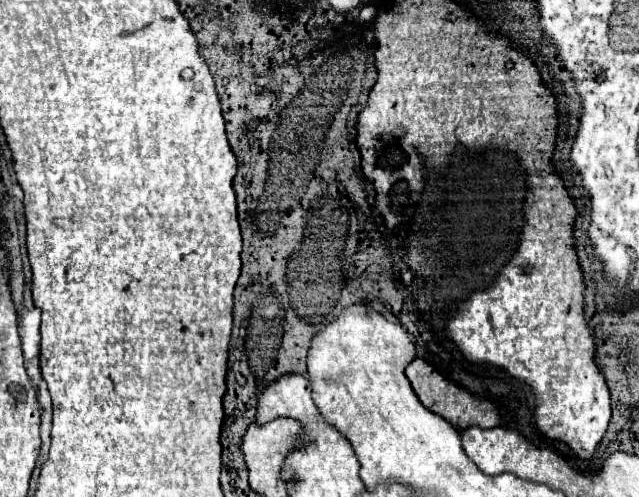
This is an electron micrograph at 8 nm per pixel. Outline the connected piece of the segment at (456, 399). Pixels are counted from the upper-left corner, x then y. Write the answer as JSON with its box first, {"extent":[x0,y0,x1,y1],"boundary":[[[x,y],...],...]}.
{"extent":[406,359,500,431],"boundary":[[[414,359],[408,367],[406,367],[406,377],[416,393],[416,397],[420,399],[420,403],[430,409],[432,413],[440,415],[442,419],[446,419],[456,431],[464,431],[466,427],[496,427],[500,425],[500,417],[496,407],[490,401],[482,401],[478,397],[474,397],[472,393],[468,393],[466,389],[446,381],[432,365],[428,365],[424,359]]]}

